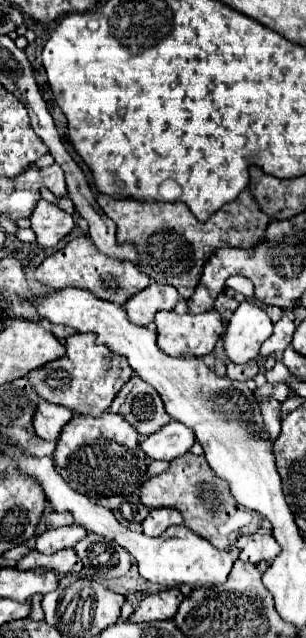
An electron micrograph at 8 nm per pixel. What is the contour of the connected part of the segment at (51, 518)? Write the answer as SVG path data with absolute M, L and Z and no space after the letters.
M51 512L45 516L45 524L47 528L61 528L61 526L69 526L75 524L71 512Z

